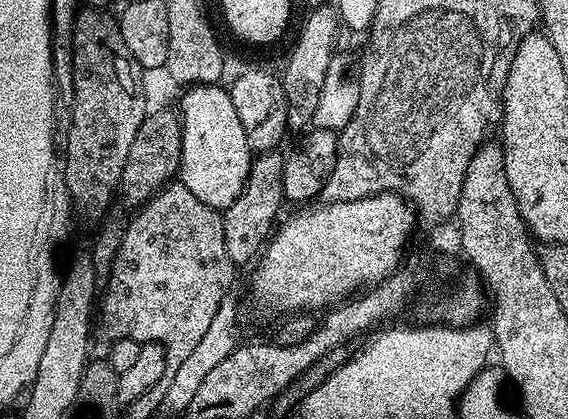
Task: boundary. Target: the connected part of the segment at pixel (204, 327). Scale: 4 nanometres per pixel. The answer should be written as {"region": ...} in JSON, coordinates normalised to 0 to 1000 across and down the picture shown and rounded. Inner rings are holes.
{"region":[[[317,432],[301,434],[282,451],[234,513],[238,518],[225,527],[225,535],[220,539],[208,604],[195,630],[195,656],[190,675],[176,699],[180,785],[194,802],[192,811],[195,816],[210,814],[211,809],[232,809],[245,819],[254,814],[282,819],[292,840],[292,883],[285,902],[290,909],[303,909],[303,895],[310,895],[310,876],[317,876],[317,866],[324,866],[324,857],[331,857],[331,847],[338,847],[340,833],[352,821],[352,809],[359,809],[359,797],[366,790],[366,780],[373,780],[373,761],[380,761],[380,742],[387,742],[391,726],[400,718],[403,699],[398,697],[403,695],[405,678],[412,671],[415,635],[408,628],[408,618],[401,618],[401,594],[394,589],[391,508],[386,501],[366,494],[359,484],[352,484],[352,475],[345,475],[345,465],[340,465],[338,456],[324,446]]]}

